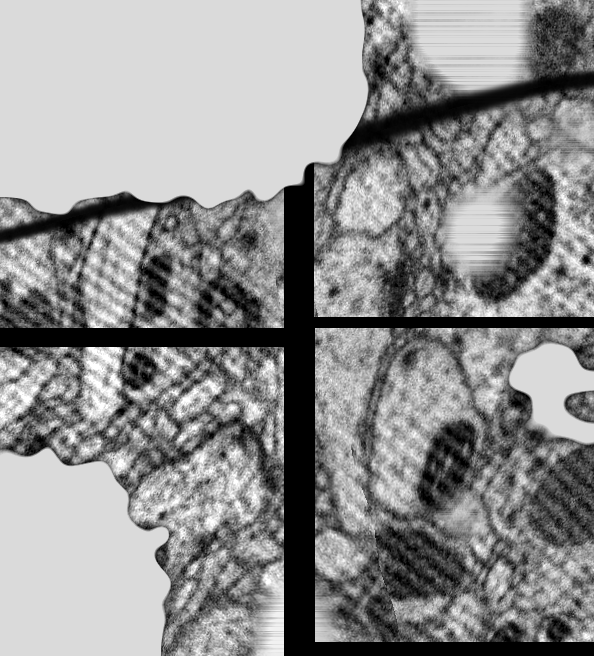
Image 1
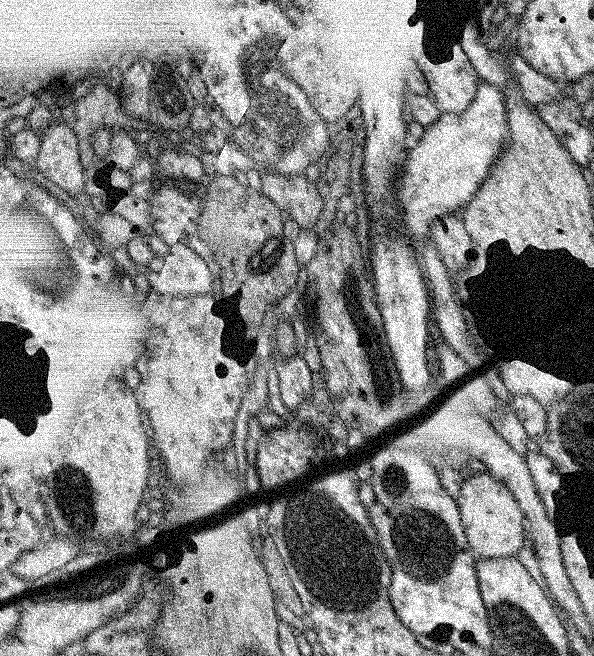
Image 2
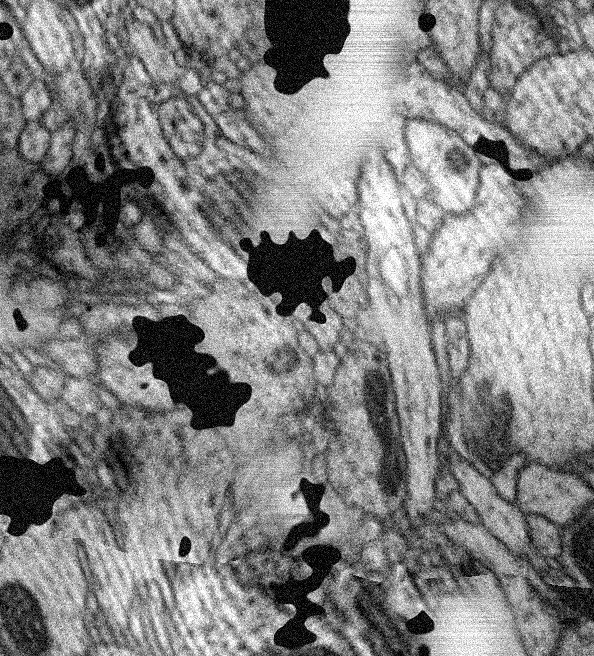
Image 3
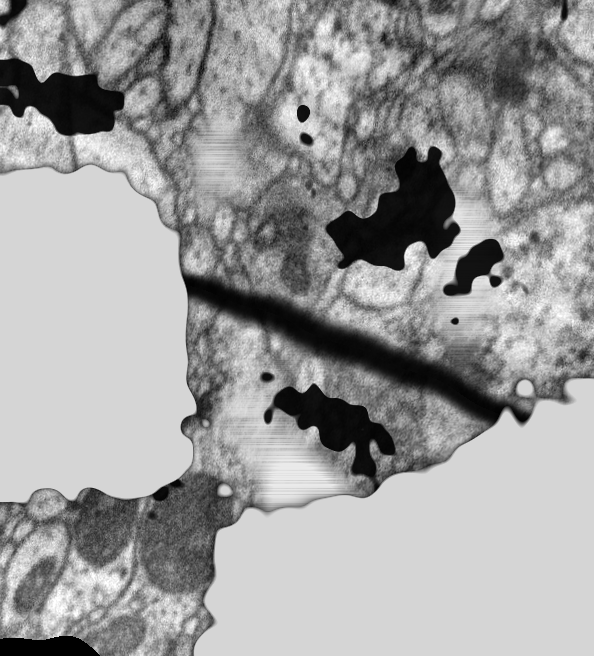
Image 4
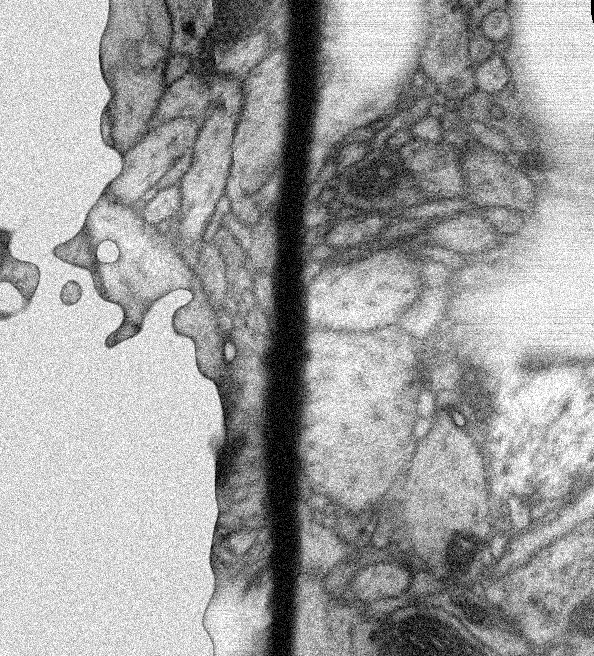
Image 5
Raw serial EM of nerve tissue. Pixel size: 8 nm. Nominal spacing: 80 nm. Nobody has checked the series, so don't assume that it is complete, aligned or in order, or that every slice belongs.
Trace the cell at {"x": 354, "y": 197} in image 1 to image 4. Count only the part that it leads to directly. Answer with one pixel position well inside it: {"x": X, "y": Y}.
{"x": 383, "y": 280}

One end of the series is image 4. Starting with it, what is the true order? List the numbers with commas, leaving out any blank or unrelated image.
4, 5, 2, 3, 1

